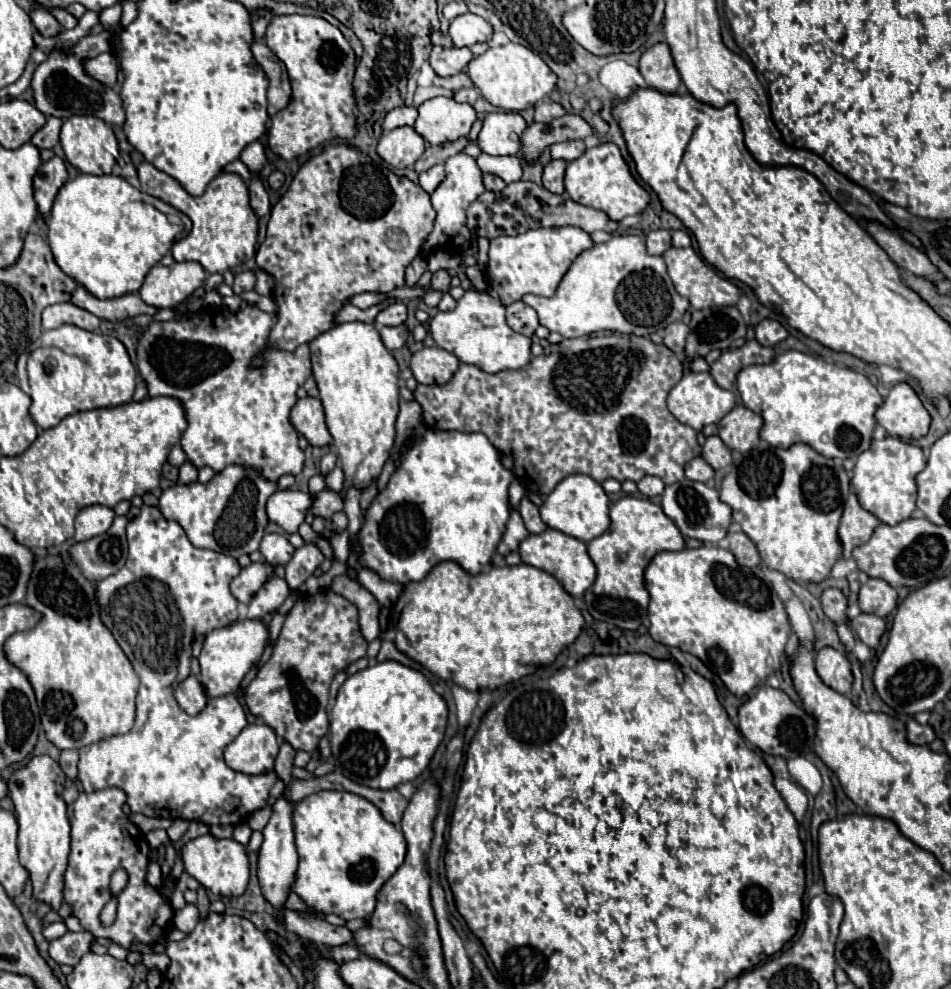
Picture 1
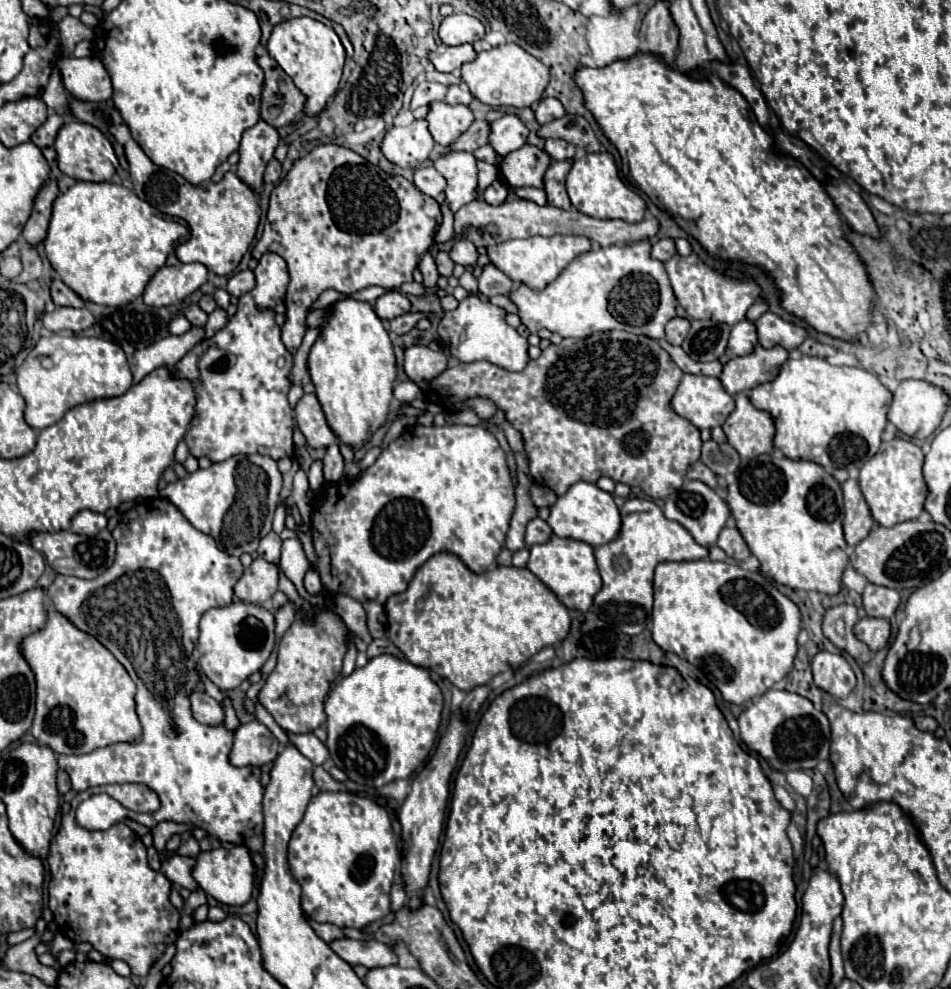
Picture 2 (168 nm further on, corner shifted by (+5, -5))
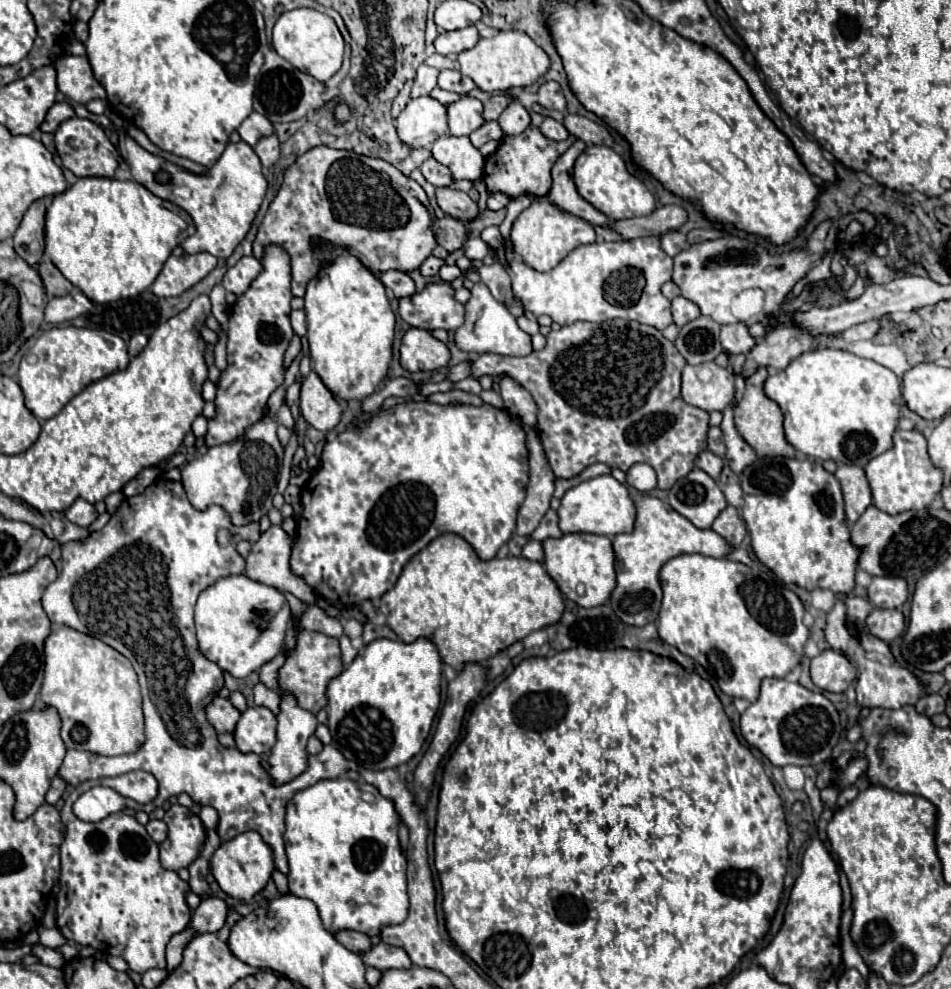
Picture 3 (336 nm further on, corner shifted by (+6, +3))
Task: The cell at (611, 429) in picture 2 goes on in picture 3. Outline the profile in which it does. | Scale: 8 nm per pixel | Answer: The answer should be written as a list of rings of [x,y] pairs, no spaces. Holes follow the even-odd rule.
[[[627,319],[605,323],[575,321],[559,331],[551,331],[545,349],[525,357],[479,355],[473,363],[471,377],[499,377],[509,373],[533,395],[539,407],[537,433],[557,477],[575,477],[593,463],[605,463],[621,471],[627,471],[635,463],[647,463],[657,471],[659,489],[671,489],[677,479],[693,469],[697,455],[707,449],[709,413],[681,399],[681,371],[685,363],[675,345],[651,325]]]

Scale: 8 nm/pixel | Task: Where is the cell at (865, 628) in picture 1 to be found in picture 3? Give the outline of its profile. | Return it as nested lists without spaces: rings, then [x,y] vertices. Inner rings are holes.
[[[873,609],[873,613],[867,617],[867,625],[873,635],[893,643],[905,629],[905,617],[899,609]]]

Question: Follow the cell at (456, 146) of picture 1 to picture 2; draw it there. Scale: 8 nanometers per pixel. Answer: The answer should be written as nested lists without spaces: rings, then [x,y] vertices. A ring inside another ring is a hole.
[[[476,119],[468,131],[464,131],[452,145],[448,145],[442,153],[452,153],[452,151],[476,151],[478,147],[486,145],[486,137],[488,137],[488,123],[484,119]]]

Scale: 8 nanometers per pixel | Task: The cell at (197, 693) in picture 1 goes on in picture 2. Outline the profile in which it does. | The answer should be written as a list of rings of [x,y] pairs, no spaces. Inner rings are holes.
[[[194,689],[190,693],[190,707],[192,717],[206,725],[220,725],[224,721],[224,711],[216,699],[212,699],[206,691]]]

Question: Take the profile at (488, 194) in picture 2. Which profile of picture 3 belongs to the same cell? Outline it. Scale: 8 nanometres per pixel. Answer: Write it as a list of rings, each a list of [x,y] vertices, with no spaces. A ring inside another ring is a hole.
[[[493,193],[493,195],[489,195],[487,207],[489,207],[491,211],[499,211],[499,209],[505,209],[507,203],[509,203],[509,197],[505,197],[503,193]]]

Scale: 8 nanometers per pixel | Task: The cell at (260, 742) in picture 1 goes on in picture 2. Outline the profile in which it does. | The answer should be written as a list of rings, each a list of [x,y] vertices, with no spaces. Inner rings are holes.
[[[254,719],[236,729],[230,763],[236,767],[262,767],[266,763],[272,763],[278,757],[278,751],[280,743],[276,741],[276,737],[260,721]]]

